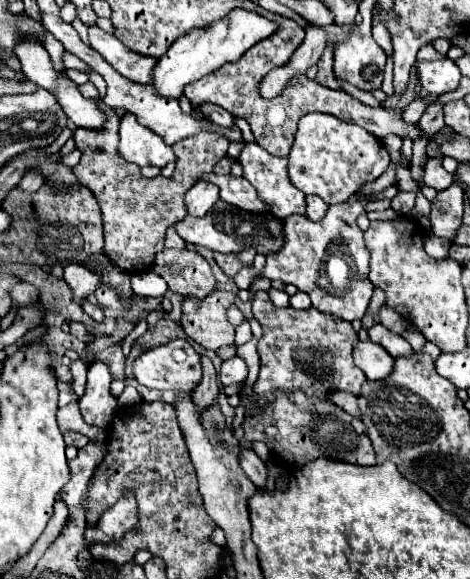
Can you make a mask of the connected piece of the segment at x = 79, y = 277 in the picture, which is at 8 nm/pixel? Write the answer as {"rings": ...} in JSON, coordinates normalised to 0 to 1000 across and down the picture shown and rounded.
{"rings":[[[145,456],[136,463],[136,484],[140,491],[149,494],[153,508],[157,508],[157,518],[174,528],[174,518],[183,518],[213,491],[213,477],[187,470],[183,463],[170,463],[166,456]]]}

